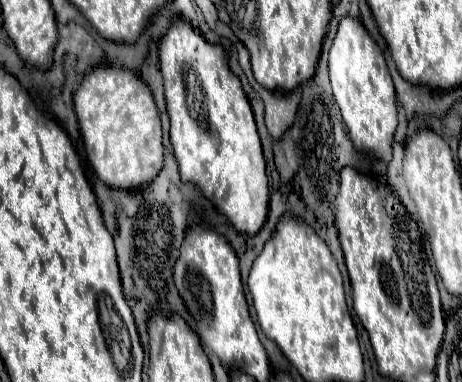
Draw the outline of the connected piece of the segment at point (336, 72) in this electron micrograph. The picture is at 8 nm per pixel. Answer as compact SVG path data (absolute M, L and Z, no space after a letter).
M343 16L339 20L339 30L329 52L329 74L335 102L341 108L349 138L353 140L355 148L389 160L393 134L397 130L395 88L387 70L383 50L365 30L361 20L353 16Z

